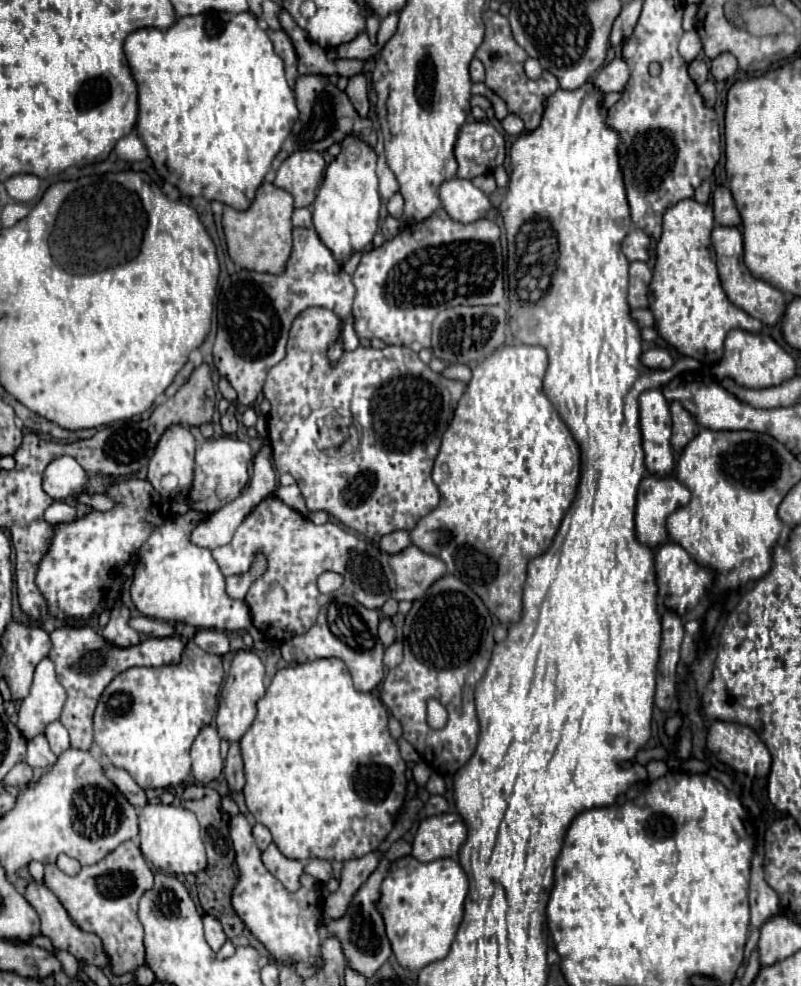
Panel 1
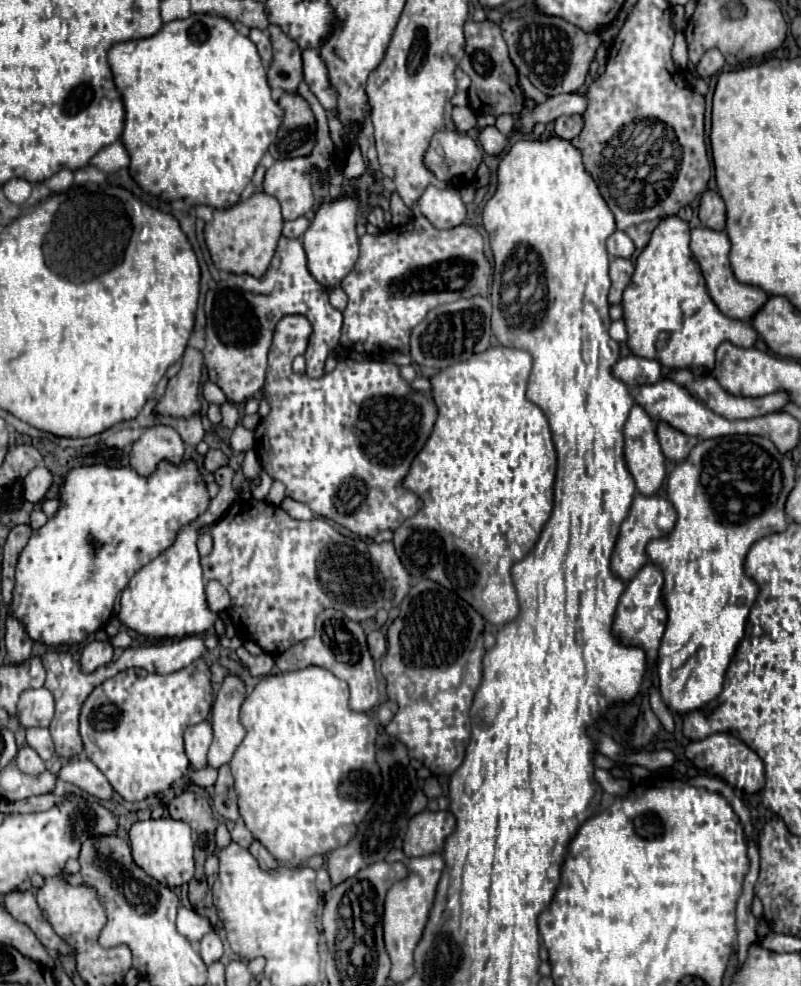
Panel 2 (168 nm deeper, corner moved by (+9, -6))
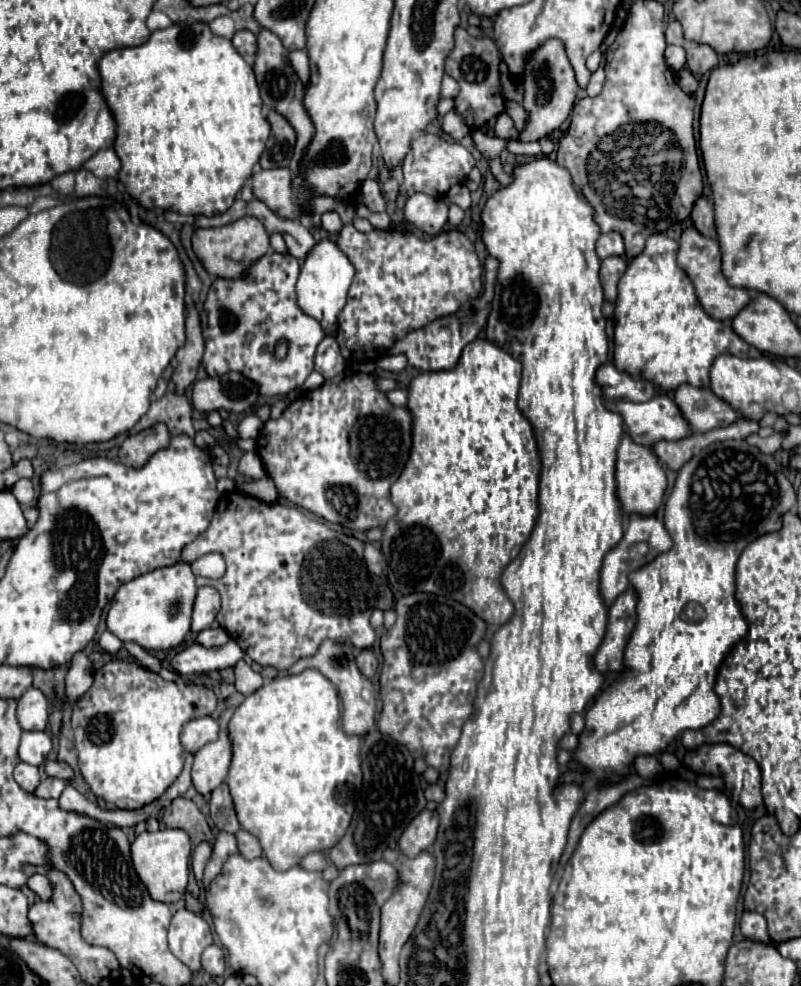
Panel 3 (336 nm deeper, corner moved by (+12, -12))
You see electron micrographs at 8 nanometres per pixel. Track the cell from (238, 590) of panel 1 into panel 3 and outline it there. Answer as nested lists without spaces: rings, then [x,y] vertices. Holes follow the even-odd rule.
[[[203,586],[197,590],[195,606],[193,606],[193,622],[191,622],[191,632],[197,634],[205,628],[209,628],[215,622],[217,610],[219,610],[219,594],[213,586]]]

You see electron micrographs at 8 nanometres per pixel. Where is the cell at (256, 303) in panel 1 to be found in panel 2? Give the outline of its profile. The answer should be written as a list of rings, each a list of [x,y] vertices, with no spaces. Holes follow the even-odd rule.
[[[282,236],[276,256],[262,278],[230,274],[218,282],[214,294],[206,302],[208,322],[206,348],[202,354],[210,382],[218,384],[230,402],[246,402],[262,390],[272,332],[276,322],[286,314],[304,314],[312,320],[314,332],[304,357],[309,377],[322,378],[328,354],[340,344],[342,312],[328,302],[328,290],[310,274],[302,242]]]

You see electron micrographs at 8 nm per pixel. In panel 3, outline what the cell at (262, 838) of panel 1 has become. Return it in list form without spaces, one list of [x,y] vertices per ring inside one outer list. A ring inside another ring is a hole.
[[[219,832],[217,838],[215,838],[215,844],[213,844],[213,852],[211,852],[211,856],[207,860],[207,866],[205,866],[205,876],[203,876],[205,890],[209,888],[211,880],[217,878],[217,870],[225,864],[225,860],[231,854],[237,854],[237,840],[235,840],[235,836],[229,834],[229,832]]]

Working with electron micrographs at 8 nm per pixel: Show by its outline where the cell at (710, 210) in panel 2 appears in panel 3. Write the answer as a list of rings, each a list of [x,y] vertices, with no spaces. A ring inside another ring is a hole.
[[[701,196],[695,206],[693,206],[693,212],[691,212],[691,220],[695,224],[695,228],[707,236],[707,238],[715,238],[717,232],[715,232],[715,222],[713,222],[713,202],[705,196]]]

